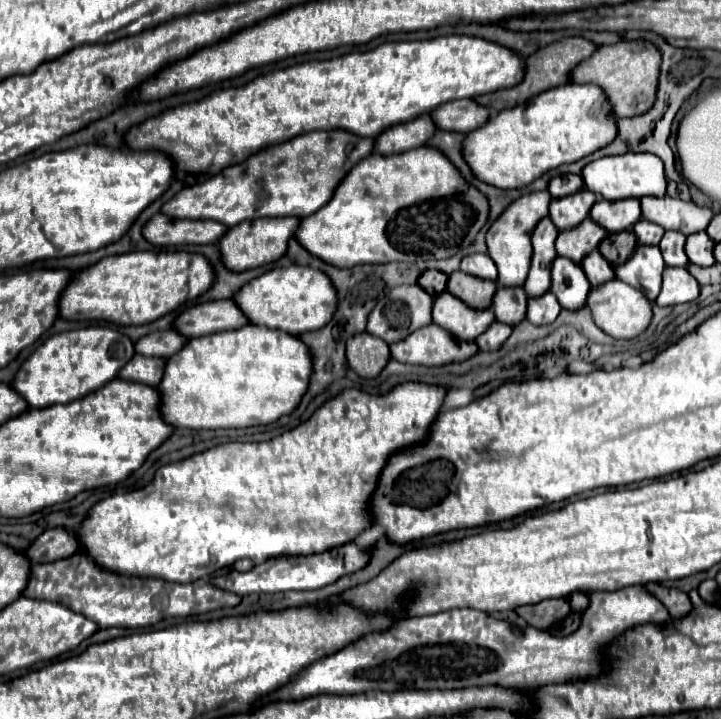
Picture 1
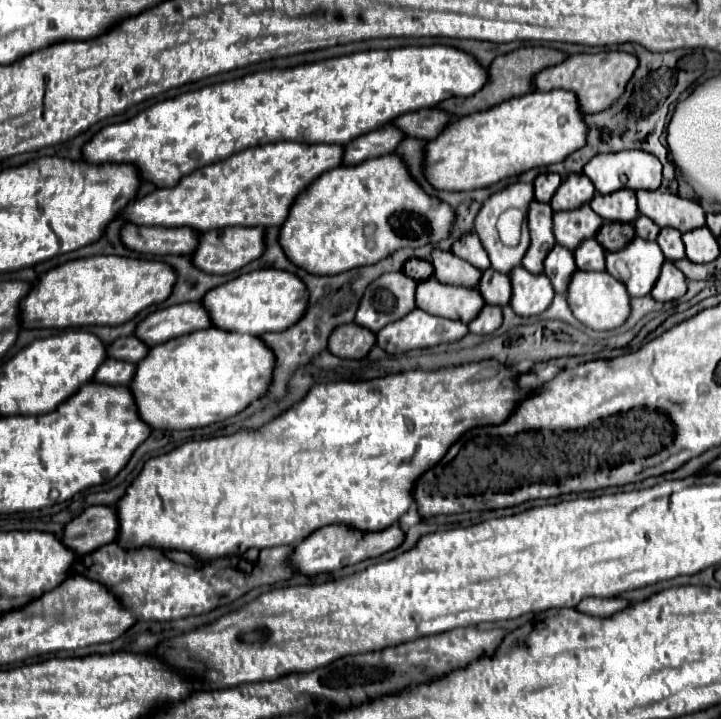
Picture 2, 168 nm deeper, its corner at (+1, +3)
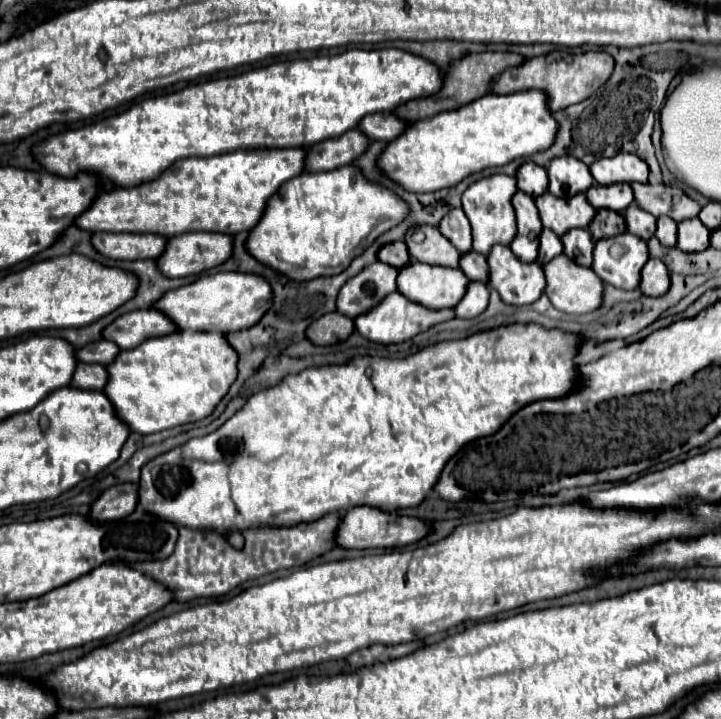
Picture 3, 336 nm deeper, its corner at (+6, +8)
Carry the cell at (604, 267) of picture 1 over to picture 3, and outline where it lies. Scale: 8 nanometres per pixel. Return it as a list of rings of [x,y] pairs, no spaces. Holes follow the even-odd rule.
[[[577,228],[577,230],[569,230],[569,234],[561,236],[563,246],[565,246],[565,256],[573,258],[577,264],[581,266],[591,266],[593,264],[593,238],[587,230]]]

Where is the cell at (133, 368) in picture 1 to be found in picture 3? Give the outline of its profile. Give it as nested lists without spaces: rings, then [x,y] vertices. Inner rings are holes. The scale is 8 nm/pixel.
[[[79,362],[73,374],[71,386],[81,386],[83,390],[103,390],[107,386],[107,368],[103,364],[85,364]]]

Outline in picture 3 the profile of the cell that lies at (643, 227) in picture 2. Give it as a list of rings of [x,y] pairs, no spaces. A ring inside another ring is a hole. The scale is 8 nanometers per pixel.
[[[631,204],[623,216],[627,222],[627,230],[631,234],[635,234],[643,240],[649,240],[655,234],[655,216],[641,210],[637,204]]]

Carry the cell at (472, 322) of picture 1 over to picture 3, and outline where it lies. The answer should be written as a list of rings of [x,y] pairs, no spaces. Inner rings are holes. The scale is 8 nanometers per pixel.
[[[411,262],[399,270],[397,288],[403,296],[425,308],[455,308],[465,296],[469,278],[461,270],[445,270],[443,266],[425,266]]]

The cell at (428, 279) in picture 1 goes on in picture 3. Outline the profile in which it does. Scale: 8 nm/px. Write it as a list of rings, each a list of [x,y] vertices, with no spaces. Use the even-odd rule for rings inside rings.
[[[393,242],[393,244],[387,244],[381,248],[379,260],[389,266],[395,266],[395,268],[405,268],[411,262],[411,256],[409,256],[405,242]]]

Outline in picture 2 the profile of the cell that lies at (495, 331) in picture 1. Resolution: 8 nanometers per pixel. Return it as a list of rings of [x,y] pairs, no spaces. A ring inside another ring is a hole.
[[[486,303],[482,313],[478,313],[468,323],[468,329],[470,329],[470,333],[476,333],[476,335],[490,335],[496,329],[500,329],[500,325],[502,325],[502,311],[500,311],[500,307],[490,307]]]

